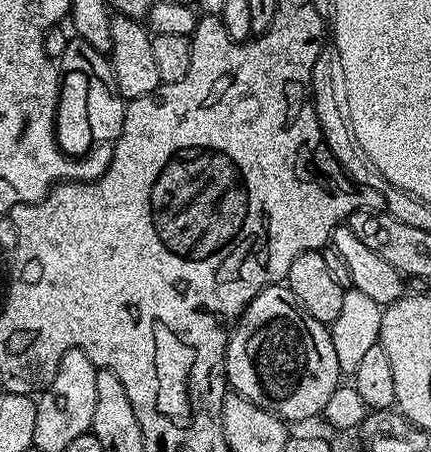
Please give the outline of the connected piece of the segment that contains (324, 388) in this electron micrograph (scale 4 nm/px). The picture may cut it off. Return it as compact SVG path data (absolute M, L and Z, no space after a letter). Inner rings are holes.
M284 284L267 286L258 292L258 296L250 300L248 307L236 319L228 335L226 372L229 387L235 393L246 396L246 400L258 404L258 408L278 415L289 424L320 416L326 402L342 382L331 329L325 323L314 320L314 316L298 304L298 296L294 296L294 292L290 292Z

